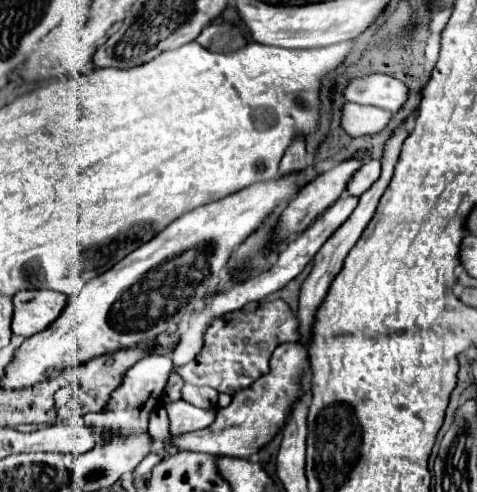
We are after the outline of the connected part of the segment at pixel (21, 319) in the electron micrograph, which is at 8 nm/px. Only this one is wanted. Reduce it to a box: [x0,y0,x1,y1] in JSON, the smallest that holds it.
[11,290,67,336]

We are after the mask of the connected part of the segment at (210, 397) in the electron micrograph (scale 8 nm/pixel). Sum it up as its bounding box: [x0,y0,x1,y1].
[181,384,217,410]

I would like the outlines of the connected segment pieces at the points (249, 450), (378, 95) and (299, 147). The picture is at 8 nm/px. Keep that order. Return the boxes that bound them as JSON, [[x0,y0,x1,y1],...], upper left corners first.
[[173,342,311,458],[343,74,407,112],[279,136,307,174]]

